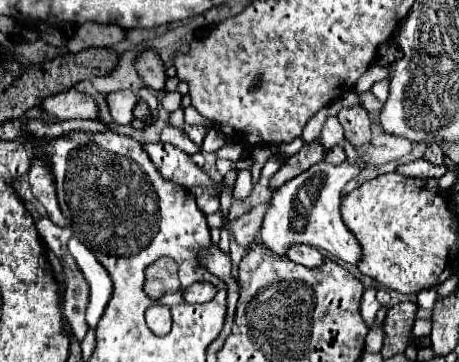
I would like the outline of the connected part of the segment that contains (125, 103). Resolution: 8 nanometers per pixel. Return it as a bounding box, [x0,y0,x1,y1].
[108,91,138,125]

